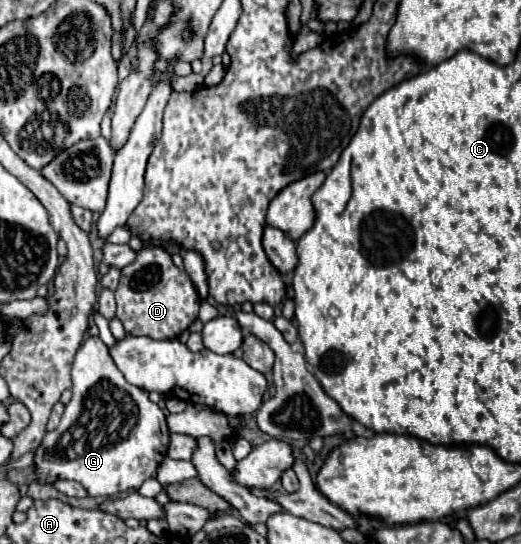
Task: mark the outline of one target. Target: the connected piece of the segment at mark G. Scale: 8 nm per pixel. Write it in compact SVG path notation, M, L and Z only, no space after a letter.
M88 337L72 365L74 393L60 425L48 431L34 453L40 485L58 479L80 483L92 497L112 497L138 489L146 479L156 477L170 431L162 409L148 399L148 391L130 385L114 365L108 347L100 337Z

